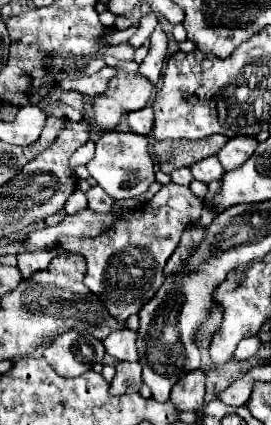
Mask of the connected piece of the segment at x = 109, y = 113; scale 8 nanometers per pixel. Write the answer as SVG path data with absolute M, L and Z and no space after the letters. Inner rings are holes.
M118 73L106 91L92 99L92 125L98 131L114 131L128 111L138 111L150 103L154 87L142 75Z

